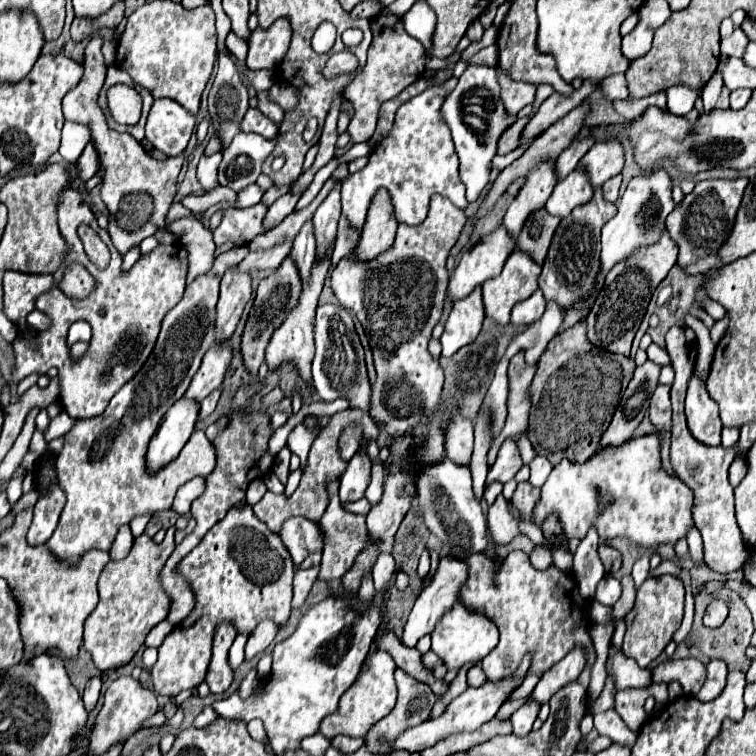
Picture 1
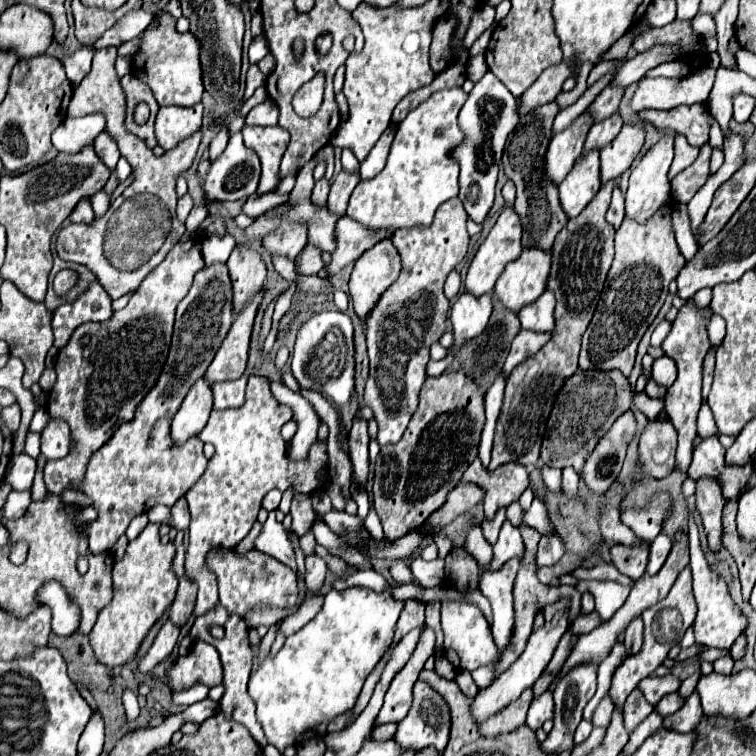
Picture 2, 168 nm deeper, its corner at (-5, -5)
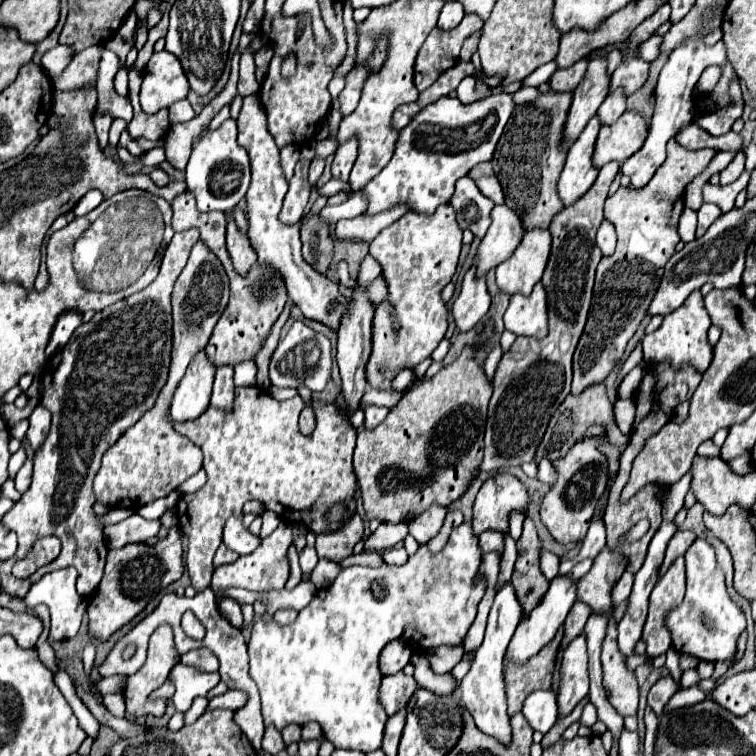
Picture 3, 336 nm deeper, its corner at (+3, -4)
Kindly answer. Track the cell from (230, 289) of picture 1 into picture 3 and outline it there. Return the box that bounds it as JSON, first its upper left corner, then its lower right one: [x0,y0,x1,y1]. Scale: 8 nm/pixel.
[226,219,256,273]

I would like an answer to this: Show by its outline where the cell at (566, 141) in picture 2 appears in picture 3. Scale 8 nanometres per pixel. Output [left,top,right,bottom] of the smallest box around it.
[562,57,610,149]

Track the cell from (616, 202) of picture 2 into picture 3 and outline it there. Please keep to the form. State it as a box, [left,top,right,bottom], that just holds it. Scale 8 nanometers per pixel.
[596,221,616,257]

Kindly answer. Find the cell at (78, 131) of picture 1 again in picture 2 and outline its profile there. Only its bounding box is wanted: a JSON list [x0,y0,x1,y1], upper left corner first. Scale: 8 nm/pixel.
[52,114,104,154]

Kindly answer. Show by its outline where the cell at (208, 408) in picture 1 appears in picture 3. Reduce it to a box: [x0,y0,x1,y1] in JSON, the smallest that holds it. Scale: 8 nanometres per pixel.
[212,365,234,411]

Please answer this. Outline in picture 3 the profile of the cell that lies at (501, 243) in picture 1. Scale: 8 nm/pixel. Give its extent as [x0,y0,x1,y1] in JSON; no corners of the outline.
[476,205,524,275]

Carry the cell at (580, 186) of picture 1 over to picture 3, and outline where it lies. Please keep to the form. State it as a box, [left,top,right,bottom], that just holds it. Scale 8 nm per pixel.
[558,115,600,207]

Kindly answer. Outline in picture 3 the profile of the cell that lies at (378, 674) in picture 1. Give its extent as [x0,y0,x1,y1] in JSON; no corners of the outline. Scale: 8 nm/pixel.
[380,671,418,717]

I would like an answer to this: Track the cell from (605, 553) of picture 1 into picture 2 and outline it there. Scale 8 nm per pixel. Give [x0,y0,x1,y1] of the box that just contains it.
[610,544,648,580]

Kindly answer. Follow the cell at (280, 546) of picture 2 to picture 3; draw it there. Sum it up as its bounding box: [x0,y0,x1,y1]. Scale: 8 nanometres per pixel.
[222,517,260,555]

